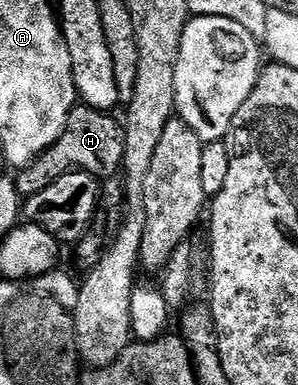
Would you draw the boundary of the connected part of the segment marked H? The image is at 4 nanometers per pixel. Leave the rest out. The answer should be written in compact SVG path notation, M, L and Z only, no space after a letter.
M84 104L74 106L67 116L63 136L59 136L59 140L55 140L55 144L51 144L51 148L47 148L34 162L16 171L17 193L22 199L30 198L35 192L43 192L43 188L65 174L84 172L101 180L116 175L125 160L125 132L122 123L113 117L112 113L93 110Z

